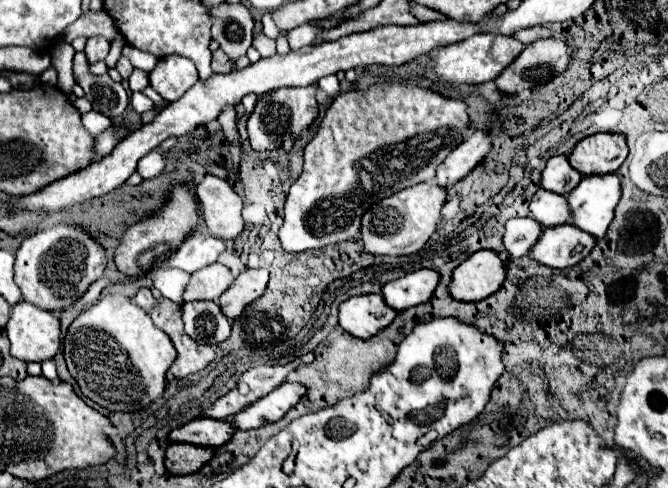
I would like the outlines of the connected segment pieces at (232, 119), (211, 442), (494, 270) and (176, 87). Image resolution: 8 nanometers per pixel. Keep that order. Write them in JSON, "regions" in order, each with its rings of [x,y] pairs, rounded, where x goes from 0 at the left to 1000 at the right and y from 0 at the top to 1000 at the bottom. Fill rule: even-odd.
{"regions":[[[[338,217],[332,225],[326,248],[332,258],[332,266],[338,279],[338,287],[349,297],[356,299],[362,309],[361,285],[353,262],[353,230],[349,217]]],[[[293,857],[278,865],[275,873],[257,881],[251,889],[254,906],[278,906],[305,918],[326,918],[338,902],[344,902],[350,877],[341,861],[314,861],[314,857]]],[[[716,512],[698,529],[671,582],[674,607],[686,619],[716,619],[740,602],[754,574],[754,541],[743,516]]],[[[249,115],[240,119],[225,148],[225,176],[249,205],[260,209],[272,189],[287,180],[296,164],[296,143],[284,119]]]]}

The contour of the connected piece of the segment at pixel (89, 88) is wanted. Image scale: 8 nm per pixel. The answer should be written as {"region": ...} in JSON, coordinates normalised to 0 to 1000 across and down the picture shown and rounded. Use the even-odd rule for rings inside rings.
{"region":[[[126,107],[111,115],[111,164],[123,176],[129,201],[138,209],[138,225],[177,246],[192,221],[192,193],[180,168],[162,156],[141,156],[135,148],[135,127]]]}

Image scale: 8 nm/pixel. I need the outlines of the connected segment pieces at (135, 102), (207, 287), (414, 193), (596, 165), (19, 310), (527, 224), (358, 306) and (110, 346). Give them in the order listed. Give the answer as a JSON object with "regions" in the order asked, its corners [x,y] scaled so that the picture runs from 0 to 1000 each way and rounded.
{"regions":[[[[201,189],[198,193],[198,221],[207,230],[207,234],[216,234],[216,230],[225,230],[231,221],[231,209],[216,193],[216,189]]],[[[320,537],[284,566],[284,578],[275,594],[275,619],[287,619],[287,615],[323,619],[332,607],[332,598],[341,594],[347,574],[350,566],[344,561],[344,553],[335,541]]],[[[623,377],[605,385],[572,414],[560,418],[542,443],[539,463],[539,496],[545,516],[551,520],[575,520],[575,525],[605,525],[626,516],[653,471],[653,451],[659,443],[662,418],[668,414],[668,389],[653,377]]],[[[886,275],[862,295],[850,320],[853,340],[871,361],[916,357],[940,320],[940,299],[928,275]]],[[[30,615],[18,627],[9,680],[18,705],[15,725],[36,742],[75,738],[90,713],[87,652],[39,615]]],[[[766,447],[757,455],[757,471],[751,484],[754,508],[763,516],[763,525],[787,525],[796,500],[805,492],[811,475],[811,463],[805,463],[802,451],[787,447]]],[[[569,602],[527,607],[506,631],[509,668],[527,689],[536,689],[539,697],[548,697],[572,672],[584,668],[590,652],[593,639],[578,627]]],[[[159,602],[123,639],[105,664],[93,705],[102,762],[117,783],[120,803],[147,832],[183,844],[213,840],[234,820],[246,803],[249,758],[263,738],[263,713],[251,684],[234,672],[198,611],[183,602]]]]}

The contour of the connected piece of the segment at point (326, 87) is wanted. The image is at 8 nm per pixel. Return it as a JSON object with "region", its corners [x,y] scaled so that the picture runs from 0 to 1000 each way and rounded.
{"region":[[[494,152],[494,156],[488,156],[488,160],[479,160],[479,164],[476,164],[476,176],[479,176],[491,197],[497,197],[497,193],[506,189],[506,160],[503,160],[500,152]]]}

